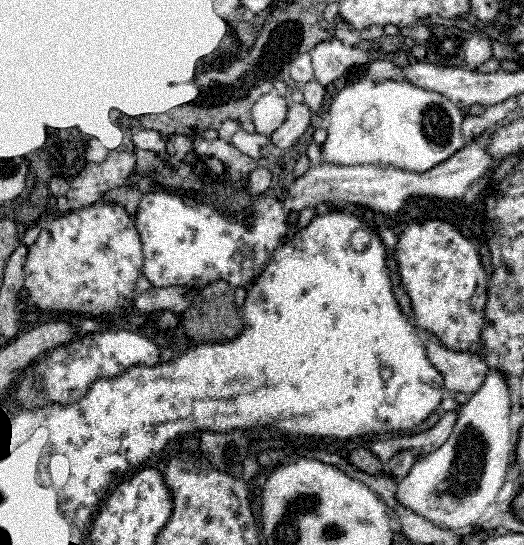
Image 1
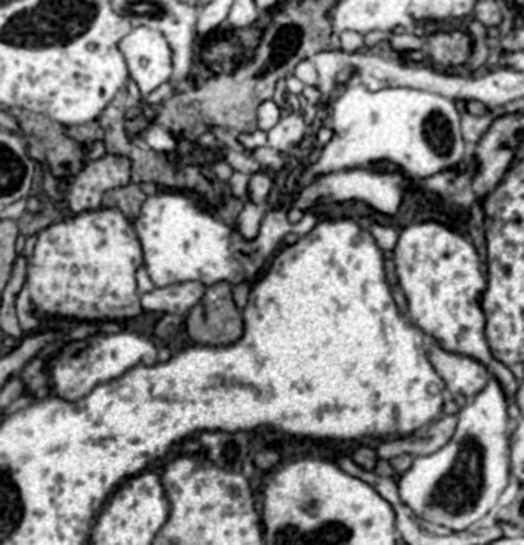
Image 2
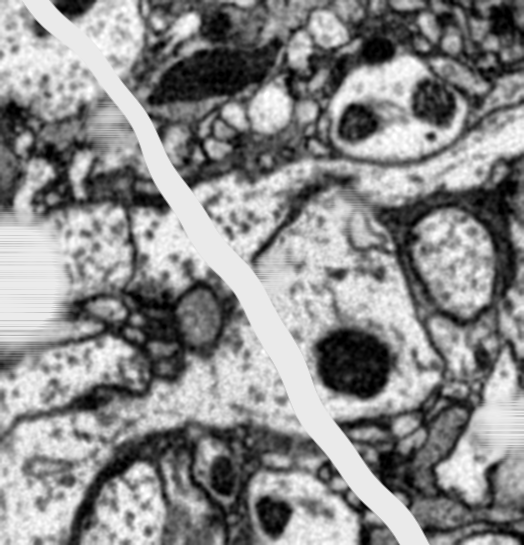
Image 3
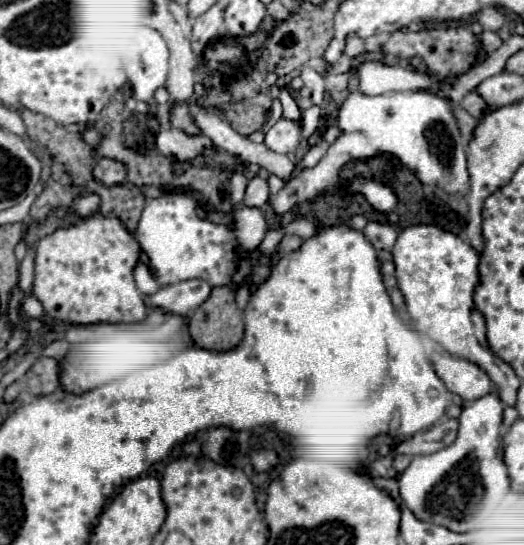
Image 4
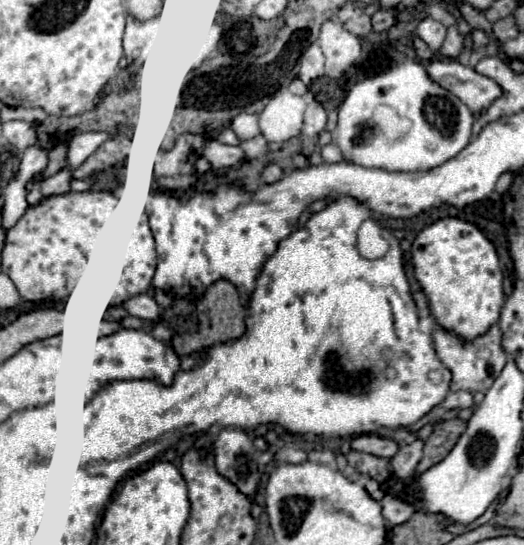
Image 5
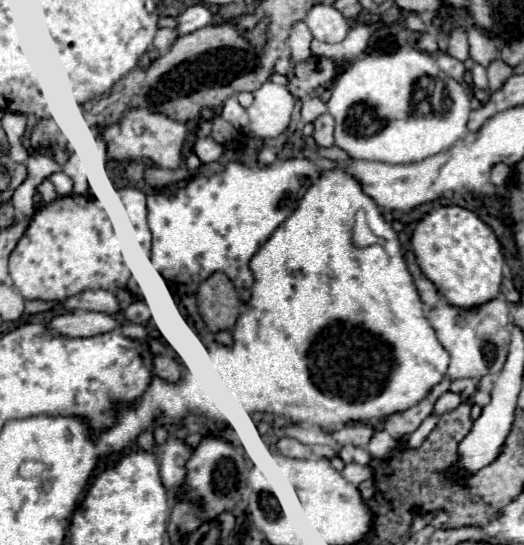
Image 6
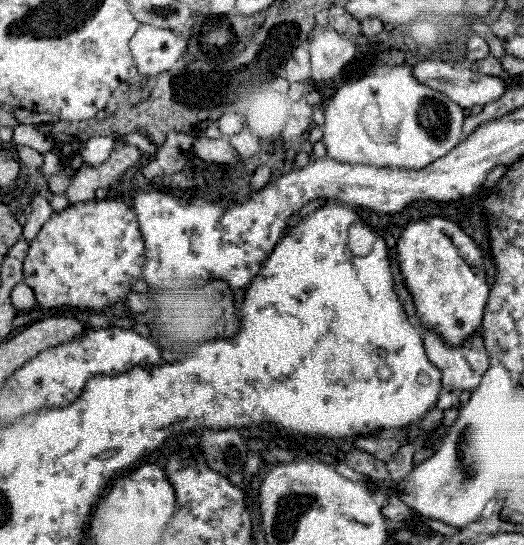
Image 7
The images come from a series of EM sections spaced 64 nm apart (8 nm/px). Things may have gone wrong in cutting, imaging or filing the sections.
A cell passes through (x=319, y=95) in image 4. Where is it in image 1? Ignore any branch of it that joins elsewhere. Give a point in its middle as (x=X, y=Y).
(x=302, y=70)

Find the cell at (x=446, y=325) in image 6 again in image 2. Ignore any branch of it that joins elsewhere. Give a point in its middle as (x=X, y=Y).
(x=463, y=376)

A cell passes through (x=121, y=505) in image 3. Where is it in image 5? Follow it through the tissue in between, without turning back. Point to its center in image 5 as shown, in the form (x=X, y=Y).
(x=144, y=524)

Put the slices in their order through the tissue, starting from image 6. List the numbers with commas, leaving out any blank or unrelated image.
6, 3, 5, 7, 1, 2, 4

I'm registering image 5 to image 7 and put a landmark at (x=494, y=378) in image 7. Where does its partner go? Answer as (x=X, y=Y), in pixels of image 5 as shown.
(x=507, y=381)

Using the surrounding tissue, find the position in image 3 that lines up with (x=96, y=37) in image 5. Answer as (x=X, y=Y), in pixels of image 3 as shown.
(x=110, y=34)

